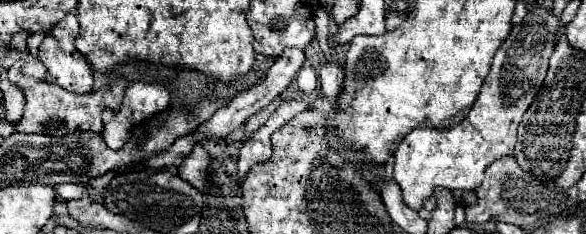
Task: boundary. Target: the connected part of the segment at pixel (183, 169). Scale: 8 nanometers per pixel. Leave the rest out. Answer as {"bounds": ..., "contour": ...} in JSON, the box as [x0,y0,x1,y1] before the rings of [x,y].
{"bounds":[179,146,213,190],"contour":[[[197,146],[187,158],[185,162],[179,166],[179,176],[187,182],[191,182],[197,190],[205,190],[207,182],[207,174],[209,174],[209,164],[213,162],[213,158],[209,158],[209,152],[205,152],[205,148]]]}

